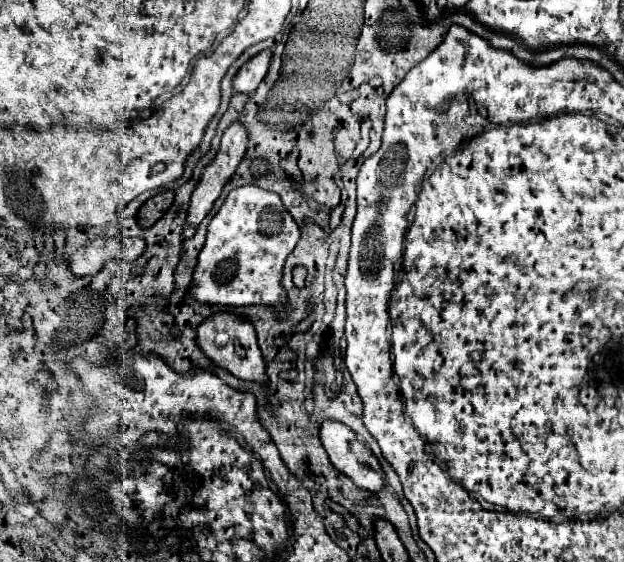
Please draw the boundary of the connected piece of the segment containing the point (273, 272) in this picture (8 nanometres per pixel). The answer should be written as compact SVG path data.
M256 185L232 189L208 225L206 243L198 255L188 297L218 307L264 305L274 311L276 319L286 319L294 309L282 287L282 269L298 239L300 229L276 193Z

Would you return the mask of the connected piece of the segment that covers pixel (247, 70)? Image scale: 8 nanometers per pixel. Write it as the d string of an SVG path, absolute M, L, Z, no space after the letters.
M270 49L260 51L258 55L254 55L250 61L246 61L240 67L240 71L236 73L236 77L232 81L232 87L236 93L252 93L260 85L260 81L264 79L264 75L268 71L270 55L272 55Z

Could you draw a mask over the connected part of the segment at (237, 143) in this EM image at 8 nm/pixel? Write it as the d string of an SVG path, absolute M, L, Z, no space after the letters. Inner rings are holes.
M232 123L232 125L224 131L222 141L220 141L220 149L218 149L216 157L212 159L212 163L210 163L208 167L204 167L202 177L200 177L200 181L198 181L198 185L196 185L196 189L194 189L194 193L192 193L192 197L190 197L188 217L186 217L186 225L184 225L184 233L182 233L184 239L190 239L190 237L196 233L196 227L198 227L200 221L208 215L208 211L210 211L212 205L214 205L214 201L220 197L220 191L222 191L224 183L234 175L238 163L240 163L242 157L244 157L246 143L248 143L248 135L246 135L246 131L244 131L244 127L242 127L240 123Z

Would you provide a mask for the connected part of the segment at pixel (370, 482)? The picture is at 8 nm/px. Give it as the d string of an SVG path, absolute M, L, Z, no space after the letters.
M324 421L322 427L320 427L320 439L322 439L322 445L324 445L332 465L340 473L350 477L354 485L358 485L360 489L370 491L370 493L382 491L382 487L384 487L384 471L382 471L380 463L378 463L378 459L374 457L374 453L368 449L366 441L362 441L350 427L346 427L344 423L338 423L338 421Z

